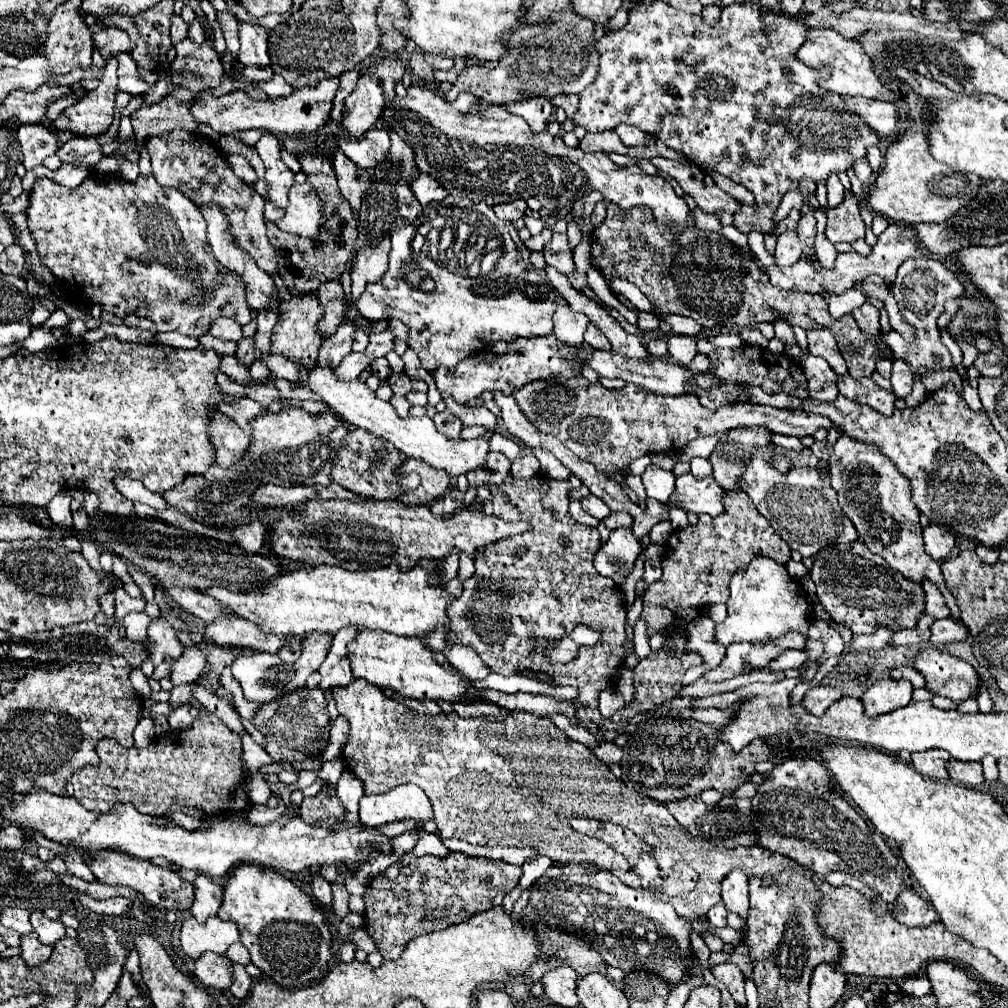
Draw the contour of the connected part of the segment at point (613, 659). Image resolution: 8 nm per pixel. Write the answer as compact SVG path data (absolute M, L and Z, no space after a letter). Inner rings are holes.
M538 474L528 482L506 478L502 486L488 488L492 500L486 502L482 510L502 520L526 520L530 532L500 540L478 552L474 576L464 582L462 596L452 600L446 608L450 618L446 642L450 646L472 646L492 672L504 676L522 672L550 678L558 676L558 686L576 686L578 696L572 700L576 706L574 716L588 732L598 734L604 720L598 710L598 694L608 686L616 686L620 680L620 664L626 656L626 610L622 590L614 580L600 576L594 568L600 534L570 516L570 480L558 482ZM580 624L602 634L598 644L582 646L578 656L568 664L546 662L546 646L560 642Z

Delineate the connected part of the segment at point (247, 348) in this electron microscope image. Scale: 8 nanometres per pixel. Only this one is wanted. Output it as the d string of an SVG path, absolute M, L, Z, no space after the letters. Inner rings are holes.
M242 338L238 342L238 350L236 350L236 360L244 366L250 366L254 360L260 360L262 352L258 352L254 346L252 346L252 338Z

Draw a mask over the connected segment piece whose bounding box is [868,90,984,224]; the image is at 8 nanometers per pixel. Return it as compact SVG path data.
M910 90L908 96L904 94L904 100L908 102L912 124L888 146L884 166L876 174L876 180L868 186L868 206L894 222L942 222L950 218L964 200L968 200L968 196L974 196L984 180L972 174L954 174L944 164L938 164L926 148L926 108L922 108L922 100L918 100L918 96Z

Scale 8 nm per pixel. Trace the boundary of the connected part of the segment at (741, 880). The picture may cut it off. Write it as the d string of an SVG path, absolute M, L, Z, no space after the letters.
M734 870L730 872L730 876L726 876L726 880L722 882L722 902L726 910L736 912L742 920L748 918L750 902L748 902L748 880L744 872Z

